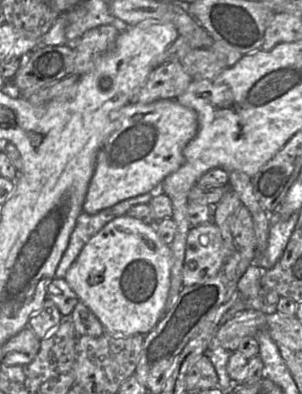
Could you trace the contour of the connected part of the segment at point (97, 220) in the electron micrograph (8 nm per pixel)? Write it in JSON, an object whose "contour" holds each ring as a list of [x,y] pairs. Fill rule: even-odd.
{"contour":[[[147,193],[121,201],[114,206],[103,209],[95,215],[81,212],[76,220],[76,225],[55,272],[55,278],[64,278],[67,270],[74,263],[85,244],[95,236],[107,223],[117,217],[126,215],[134,206],[148,204],[154,193]]]}

